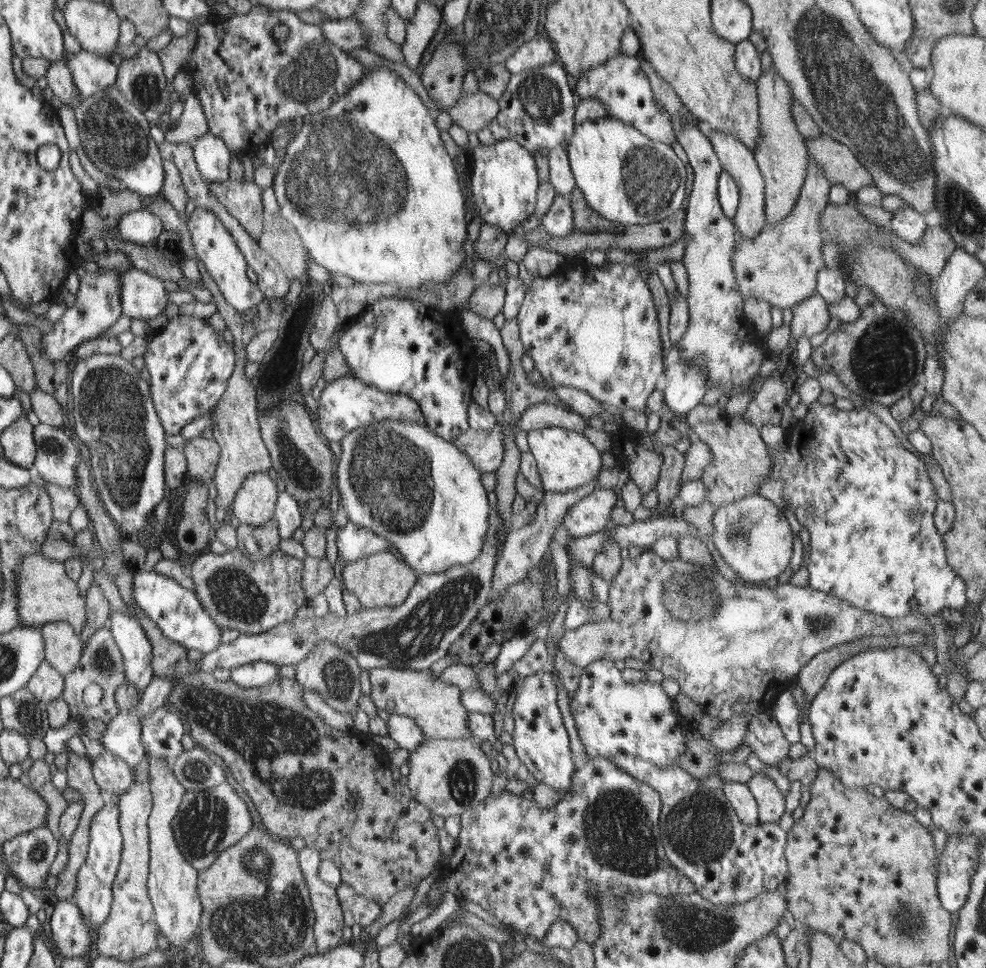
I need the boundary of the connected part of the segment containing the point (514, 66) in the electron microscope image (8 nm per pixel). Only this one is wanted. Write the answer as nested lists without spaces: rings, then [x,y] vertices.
[[[538,37],[527,42],[504,64],[511,74],[516,74],[524,72],[527,68],[552,64],[555,62],[554,56],[554,44],[548,38]]]

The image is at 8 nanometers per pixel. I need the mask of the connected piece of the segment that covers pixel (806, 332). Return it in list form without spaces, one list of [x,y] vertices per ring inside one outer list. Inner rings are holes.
[[[816,291],[810,298],[793,306],[792,311],[791,338],[793,343],[796,343],[798,338],[806,336],[810,339],[820,334],[831,320],[829,304]]]

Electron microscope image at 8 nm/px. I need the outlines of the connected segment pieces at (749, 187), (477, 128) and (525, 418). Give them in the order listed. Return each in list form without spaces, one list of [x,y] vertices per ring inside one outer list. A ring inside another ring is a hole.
[[[711,130],[710,142],[718,155],[722,171],[726,170],[739,186],[739,205],[735,218],[732,220],[737,228],[739,237],[754,238],[761,234],[766,225],[765,220],[765,182],[757,163],[754,160],[753,152],[739,140],[722,134],[719,130]]]
[[[479,90],[477,93],[467,93],[455,106],[449,108],[448,113],[453,124],[458,124],[468,133],[477,133],[489,126],[500,110],[498,98]]]
[[[538,404],[528,408],[516,421],[516,427],[512,429],[515,435],[521,431],[538,430],[542,428],[561,427],[581,432],[588,429],[589,419],[574,413],[566,406],[560,408],[556,404]]]

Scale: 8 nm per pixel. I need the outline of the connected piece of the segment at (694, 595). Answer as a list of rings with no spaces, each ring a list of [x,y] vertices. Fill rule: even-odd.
[[[646,548],[636,560],[624,559],[618,574],[610,582],[610,618],[567,630],[559,643],[559,651],[574,666],[582,669],[602,657],[615,661],[632,655],[663,672],[664,677],[676,680],[679,692],[686,694],[692,702],[698,702],[705,714],[719,718],[723,723],[727,723],[732,715],[745,714],[748,726],[743,744],[760,762],[776,768],[787,758],[790,743],[770,710],[772,700],[785,690],[788,683],[796,683],[801,668],[815,655],[869,636],[874,626],[875,630],[890,630],[900,628],[900,622],[852,606],[848,601],[812,588],[810,584],[799,587],[788,582],[773,588],[753,588],[751,583],[741,580],[738,583],[727,581],[718,572],[716,566],[698,566],[680,558],[662,559]]]

